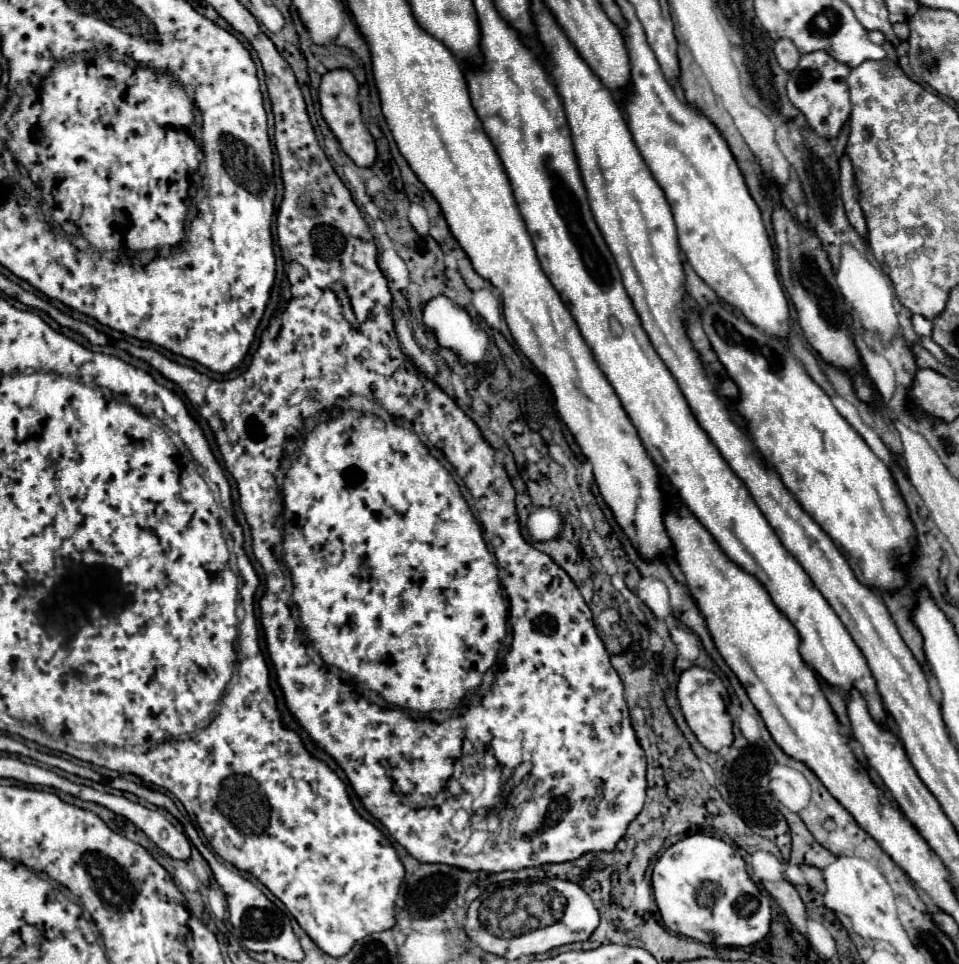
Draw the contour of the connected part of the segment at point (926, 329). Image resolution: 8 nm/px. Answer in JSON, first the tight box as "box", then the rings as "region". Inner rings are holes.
{"box":[912,315,932,337],"region":[[[912,315],[912,325],[914,325],[914,331],[918,333],[918,335],[926,335],[926,337],[930,337],[930,333],[932,333],[932,321],[930,319],[924,319],[922,315]]]}

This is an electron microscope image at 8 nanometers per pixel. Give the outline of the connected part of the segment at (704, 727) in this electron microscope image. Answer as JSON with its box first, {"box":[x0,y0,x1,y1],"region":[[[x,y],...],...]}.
{"box":[678,667,732,751],"region":[[[690,667],[686,669],[680,679],[678,679],[678,701],[680,701],[680,709],[686,717],[688,727],[692,729],[692,733],[696,735],[696,739],[708,749],[708,751],[720,751],[724,747],[732,745],[732,719],[726,713],[726,705],[718,693],[718,689],[722,687],[722,681],[706,669],[700,667]]]}

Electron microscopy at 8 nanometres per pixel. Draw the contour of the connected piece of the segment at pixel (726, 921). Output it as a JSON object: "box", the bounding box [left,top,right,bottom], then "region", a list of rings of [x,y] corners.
{"box":[652,833,770,947],"region":[[[694,833],[668,847],[654,865],[652,889],[664,925],[670,931],[694,941],[724,947],[748,947],[758,943],[770,929],[770,897],[762,895],[760,889],[752,883],[740,853],[718,837]]]}

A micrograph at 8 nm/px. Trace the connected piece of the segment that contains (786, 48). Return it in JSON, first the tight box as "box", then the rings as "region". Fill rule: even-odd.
{"box":[774,39,800,71],"region":[[[778,39],[776,45],[774,45],[774,53],[776,53],[776,59],[778,59],[780,67],[784,67],[786,71],[796,69],[800,53],[798,53],[798,49],[794,47],[794,43],[790,39]]]}

